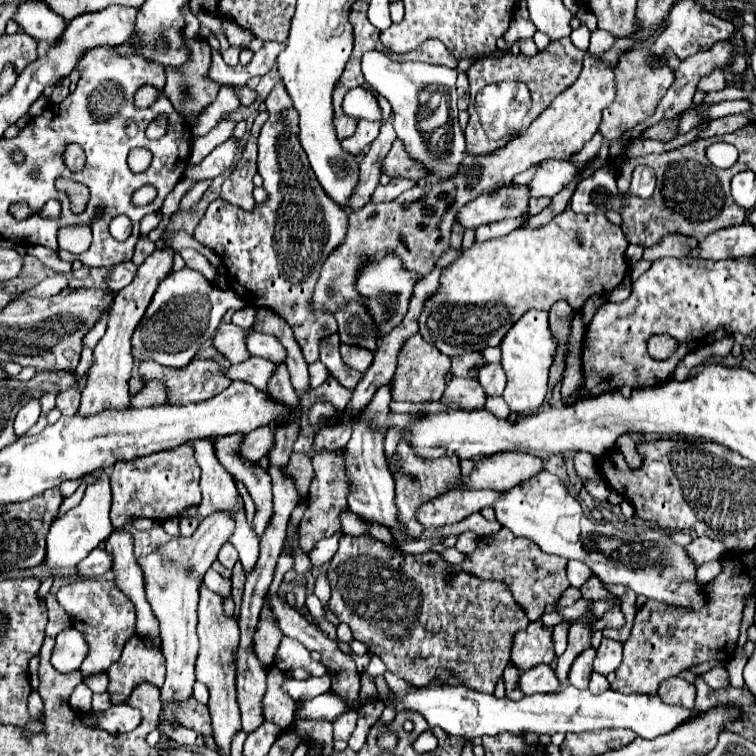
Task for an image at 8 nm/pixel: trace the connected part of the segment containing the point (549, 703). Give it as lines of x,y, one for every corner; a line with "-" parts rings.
444,686
444,688
420,688
416,694
408,694
402,700
392,692
386,706
394,706
396,712
416,710
420,712
430,728
438,726
448,734
474,740
476,736
496,736
500,732
510,732
516,736
522,734
556,734
556,732
594,732
602,728
630,728
640,738
654,738
656,726
658,734
666,734
672,728
680,726
694,714
682,706
668,706
660,698
650,698
644,694
622,694
608,688
602,694
592,694
590,690
578,690
566,686
564,690
552,694
534,694
524,696
514,702
508,698
496,698
494,694
484,694
470,690
466,686

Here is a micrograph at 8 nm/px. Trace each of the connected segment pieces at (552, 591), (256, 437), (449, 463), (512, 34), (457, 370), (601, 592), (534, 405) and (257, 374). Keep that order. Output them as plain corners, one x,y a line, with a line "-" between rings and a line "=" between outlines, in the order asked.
502,528
500,532
490,536
482,536
478,540
478,550
470,554
466,562
456,564
456,568
466,570
484,580
504,582
530,620
538,620
546,604
558,604
562,592
570,586
566,578
566,560
554,554
540,552
540,548
532,544
532,540
512,536
508,528
=
256,428
256,432
246,434
242,442
242,456
248,460
260,460
262,456
268,456
268,452
274,446
274,432
272,428
=
404,440
398,444
396,454
402,454
404,458
404,472
406,476
396,476
396,504
398,504
398,516
400,522
406,526
408,536
418,540
424,534
424,528
420,528
420,524
416,524
416,508
420,508
420,504
426,504
428,500
434,500
436,496
448,492
452,488
452,484
456,484
456,480
460,480
460,458
458,456
442,456
436,460
424,460
422,456
416,456
416,452
412,452
412,448
408,448
408,444
404,444
=
514,16
512,24
510,24
510,28
508,28
508,34
504,34
504,38
506,38
507,42
507,47
505,50
502,50
502,52
510,50
512,44
514,44
516,40
532,38
532,36
534,36
534,32
536,32
536,26
534,26
530,20
524,20
522,16
=
478,352
454,356
454,358
452,358
452,374
454,374
454,376
466,376
472,366
484,366
484,364
486,364
486,362
482,360
482,356
480,356
=
594,574
584,582
584,586
580,588
580,592
582,592
582,598
586,598
586,600
608,600
608,598
614,598
616,604
622,604
622,600
616,598
614,594
610,594
606,590
606,586
=
540,310
524,312
524,316
504,336
500,348
502,348
502,368
508,376
502,398
506,400
512,412
530,414
538,410
546,398
548,368
554,356
554,340
548,330
548,312
540,312
=
250,358
242,364
234,364
230,370
226,370
226,376
232,380
244,380
254,384
260,390
268,388
268,380
272,378
272,374
276,372
276,364
272,364
270,360
264,358

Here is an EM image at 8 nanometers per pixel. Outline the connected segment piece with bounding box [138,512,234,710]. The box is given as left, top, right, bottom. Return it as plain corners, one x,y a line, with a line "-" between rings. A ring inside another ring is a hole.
214,512
212,516
200,520
200,526
192,536
172,538
156,552
138,558
138,564
146,576
146,598
152,610
156,612
156,618
160,620
160,638
164,646
162,654
166,658
166,682
162,686
160,696
162,710
168,708
168,704
172,702
192,698
192,686
196,682
194,664
196,664
196,652
200,648
196,636
198,586
202,582
204,572
212,566
222,544
228,540
228,536
232,536
232,532
234,532
232,516
228,516
228,512
-
188,566
192,566
192,572
188,572

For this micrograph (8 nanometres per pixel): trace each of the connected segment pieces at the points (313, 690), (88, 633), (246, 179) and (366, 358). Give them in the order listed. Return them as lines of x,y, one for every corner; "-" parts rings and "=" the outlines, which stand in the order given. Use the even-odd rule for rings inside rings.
326,672
324,676
320,678
308,678
308,680
296,680
296,678
290,678
284,686
286,692
290,692
290,696
296,700
296,702
304,702
304,700
312,700
314,696
318,694
324,694
332,688
332,680
334,680
334,674
332,672
=
90,578
90,580
76,580
62,586
56,594
56,600
68,612
68,616
74,618
72,626
86,636
86,642
90,646
88,656
80,666
82,674
88,676
88,674
108,670
110,664
114,664
120,658
124,644
134,634
136,610
130,598
124,596
113,581
=
260,112
256,116
254,126
250,130
250,140
246,144
246,150
244,150
242,158
238,160
236,170
222,184
222,198
228,200
230,204
240,206
242,210
252,210
254,208
254,198
252,198
254,184
252,184
252,178
258,172
258,166
256,166
256,156
258,156
256,140
258,140
258,132
260,132
260,128
262,128
262,124
266,120
268,120
268,112
=
342,344
340,352
342,352
342,360
344,360
350,368
354,368
354,370
358,370
358,372
362,372
362,374
372,366
374,354
372,354
370,350
366,350
366,348

